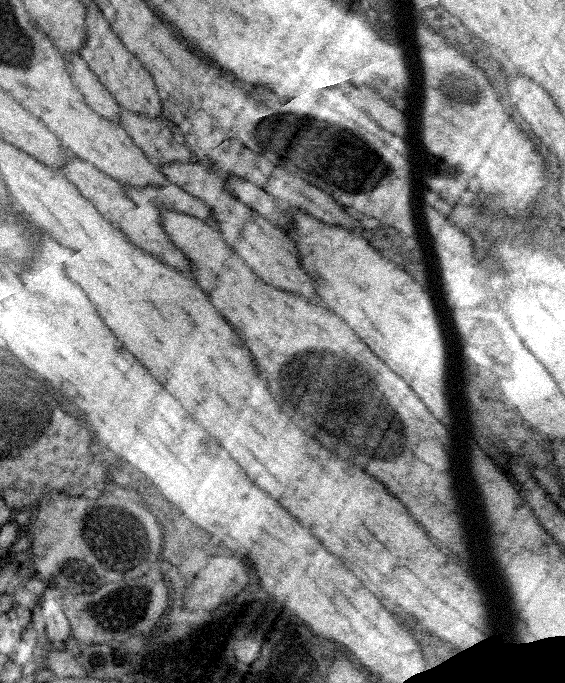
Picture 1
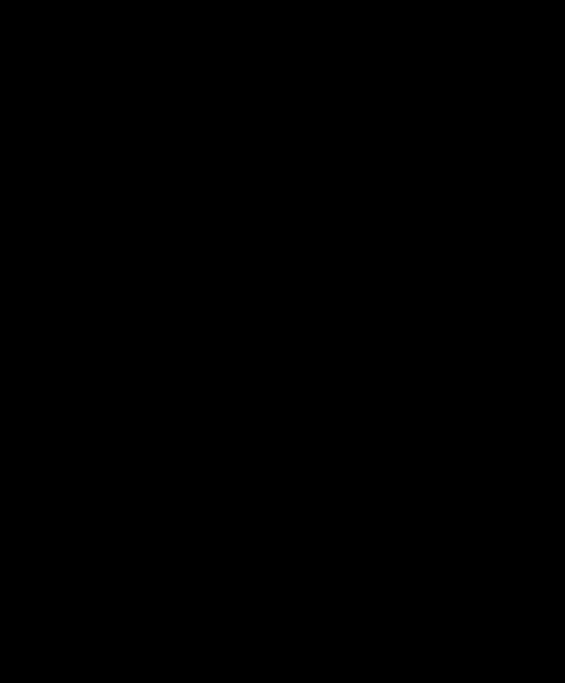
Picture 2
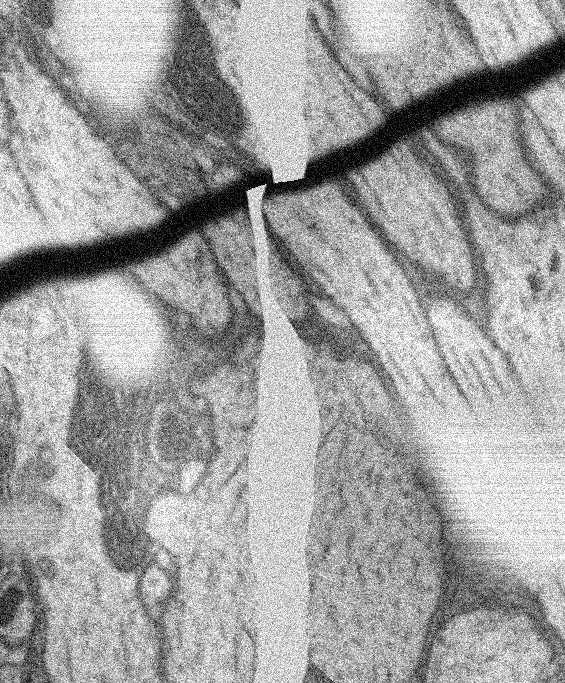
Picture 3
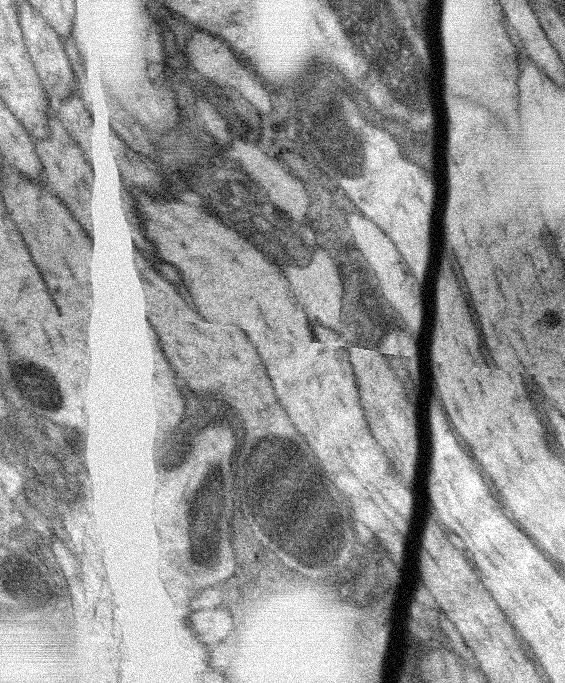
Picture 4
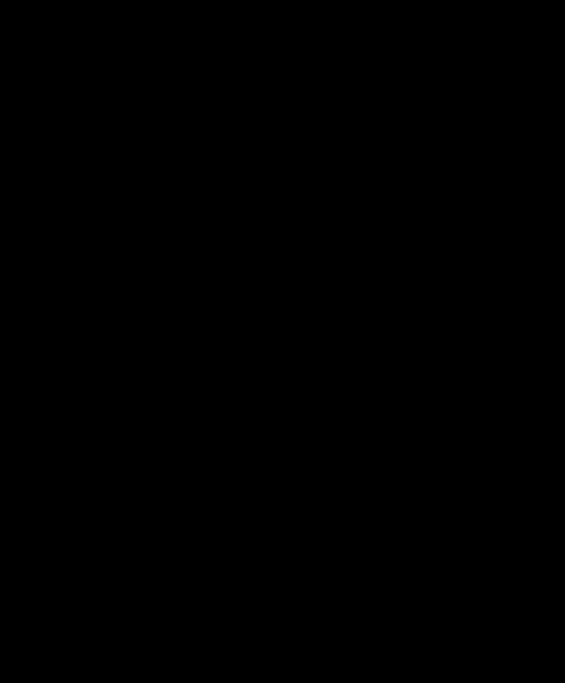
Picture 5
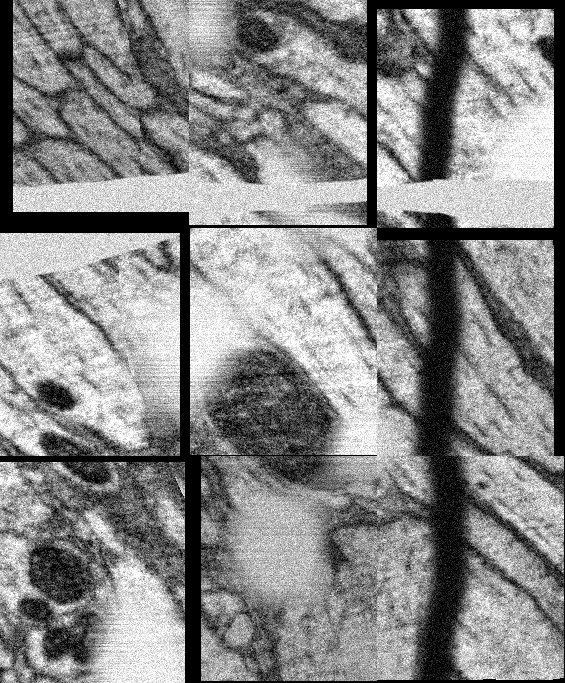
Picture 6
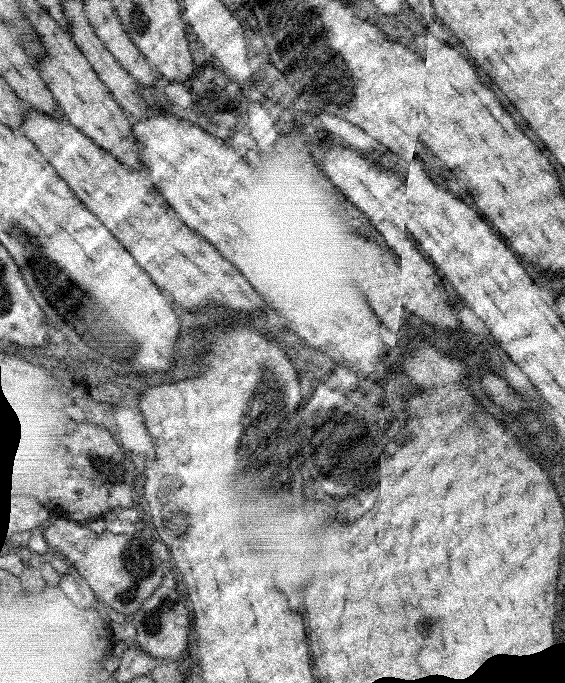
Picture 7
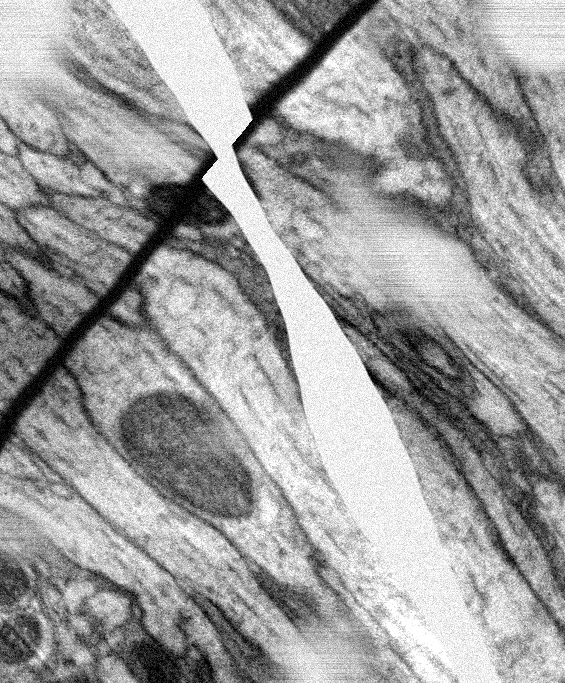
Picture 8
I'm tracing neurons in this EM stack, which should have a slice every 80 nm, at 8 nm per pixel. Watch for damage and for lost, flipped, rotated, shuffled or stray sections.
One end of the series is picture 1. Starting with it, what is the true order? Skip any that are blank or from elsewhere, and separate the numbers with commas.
1, 8, 6, 4, 7, 3

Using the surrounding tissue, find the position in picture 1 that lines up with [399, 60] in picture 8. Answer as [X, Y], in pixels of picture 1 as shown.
[453, 49]

